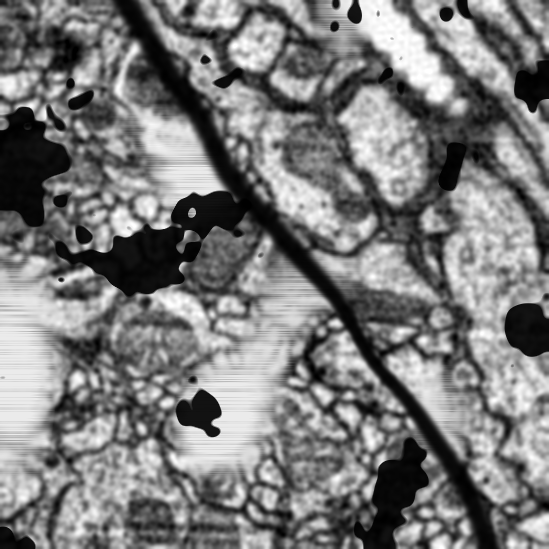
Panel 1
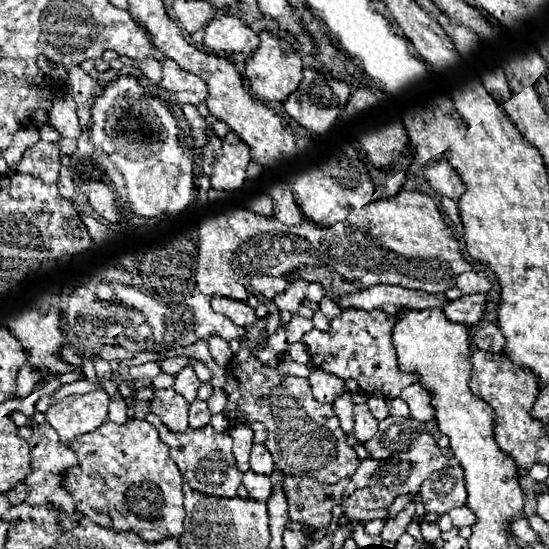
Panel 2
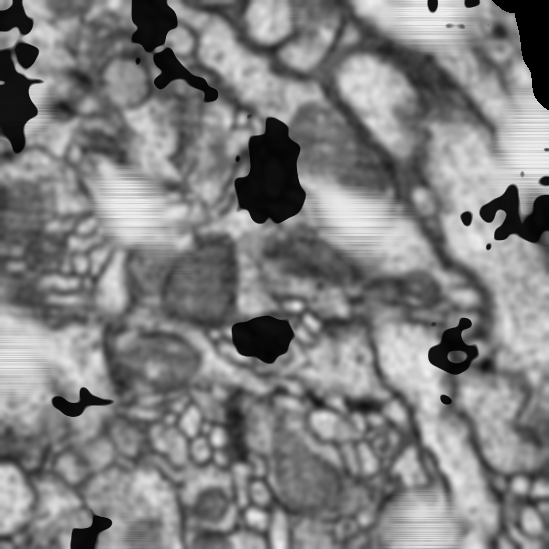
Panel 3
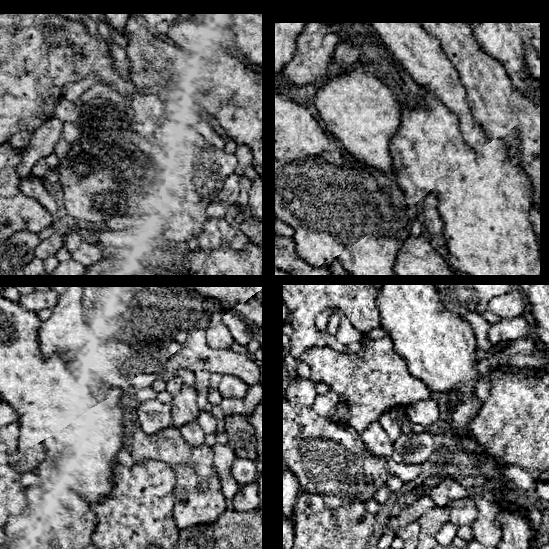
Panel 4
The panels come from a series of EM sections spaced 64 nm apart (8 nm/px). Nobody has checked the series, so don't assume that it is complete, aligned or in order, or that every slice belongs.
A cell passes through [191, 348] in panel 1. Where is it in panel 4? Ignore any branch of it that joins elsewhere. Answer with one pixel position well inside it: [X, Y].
[129, 368]

